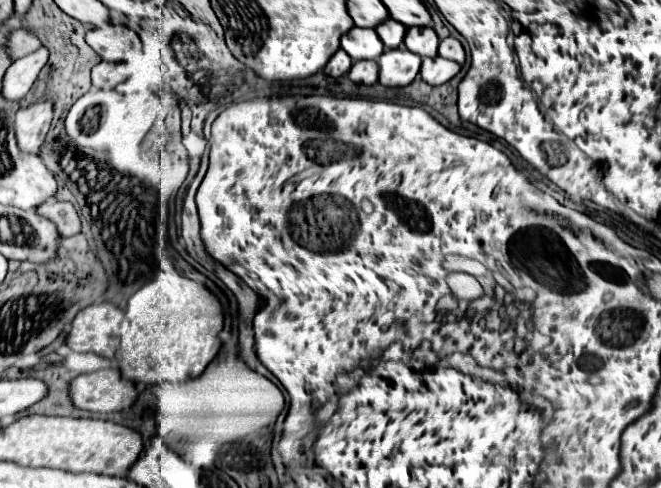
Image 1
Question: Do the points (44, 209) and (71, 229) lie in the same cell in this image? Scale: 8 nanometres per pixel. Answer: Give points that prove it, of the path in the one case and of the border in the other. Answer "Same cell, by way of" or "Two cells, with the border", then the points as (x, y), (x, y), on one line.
Same cell, by way of (61, 224)

